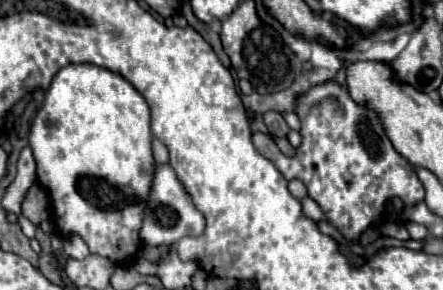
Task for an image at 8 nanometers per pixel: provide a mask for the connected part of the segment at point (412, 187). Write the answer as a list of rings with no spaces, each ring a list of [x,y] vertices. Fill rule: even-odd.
[[[331,81],[319,85],[319,87],[311,87],[309,91],[301,93],[299,97],[295,97],[295,113],[301,121],[301,145],[295,149],[295,155],[283,155],[279,151],[279,147],[263,133],[253,133],[253,145],[255,149],[267,157],[269,161],[273,161],[273,165],[281,171],[283,177],[287,179],[301,179],[307,187],[307,193],[313,201],[317,201],[317,205],[321,207],[321,211],[325,213],[325,219],[343,233],[343,237],[351,243],[359,243],[361,233],[379,223],[383,213],[385,213],[385,205],[391,199],[401,199],[405,205],[417,205],[423,201],[425,197],[425,189],[415,173],[415,169],[411,167],[409,161],[405,161],[393,147],[393,143],[389,141],[381,119],[377,115],[377,111],[373,111],[367,105],[357,105],[349,95],[339,95],[339,97],[331,97]]]

